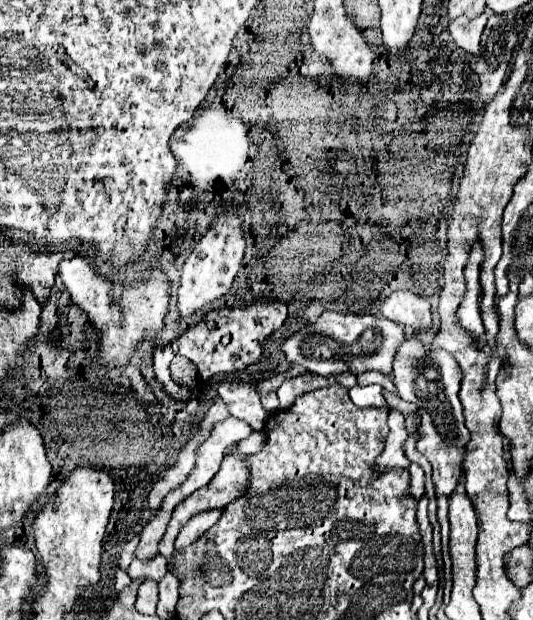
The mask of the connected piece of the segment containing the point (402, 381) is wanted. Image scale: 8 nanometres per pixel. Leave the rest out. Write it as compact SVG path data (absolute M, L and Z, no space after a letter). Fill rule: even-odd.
M408 337L394 357L394 385L396 393L390 393L384 389L384 399L392 409L402 411L404 415L422 409L422 425L415 433L416 451L422 453L430 465L432 465L432 479L436 487L436 499L438 499L438 523L442 533L442 561L444 561L444 603L448 603L450 597L450 585L452 585L452 573L450 573L450 555L448 555L448 493L456 489L462 471L462 459L464 459L464 445L470 441L470 433L464 425L462 415L462 403L458 399L458 391L462 385L462 373L458 363L450 353L444 353L442 349L426 349L424 343L416 337ZM410 401L410 403L406 403ZM414 405L416 407L414 407ZM420 428L420 430L419 430Z

